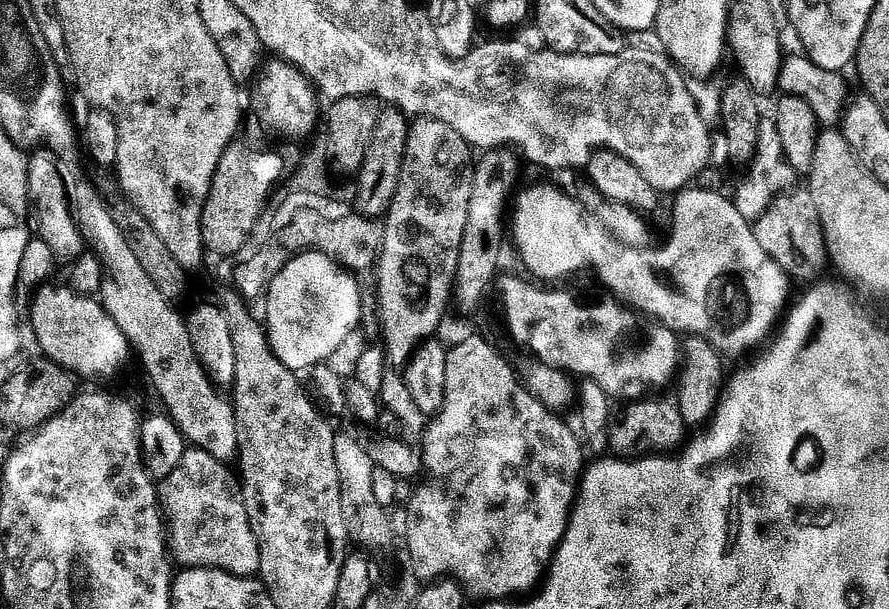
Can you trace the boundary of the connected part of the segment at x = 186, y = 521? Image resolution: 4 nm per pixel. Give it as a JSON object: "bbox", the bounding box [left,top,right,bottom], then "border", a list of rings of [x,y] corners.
{"bbox":[164,450,260,578],"border":[[[192,450],[185,455],[180,468],[166,482],[168,497],[164,500],[166,532],[170,537],[170,552],[177,565],[188,570],[215,570],[229,572],[232,576],[252,578],[260,570],[260,538],[254,527],[254,516],[248,513],[248,504],[240,493],[240,484],[223,460],[215,460],[210,454]]]}

